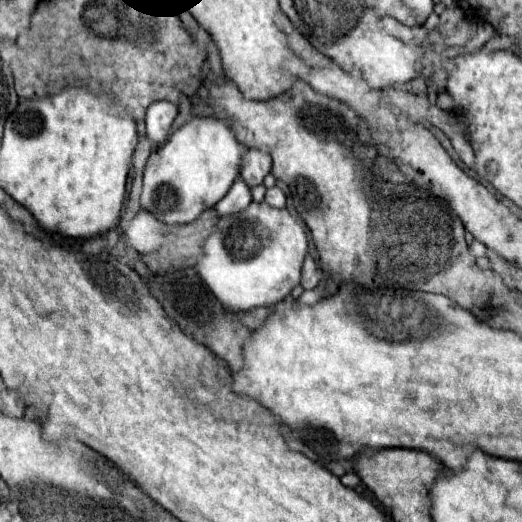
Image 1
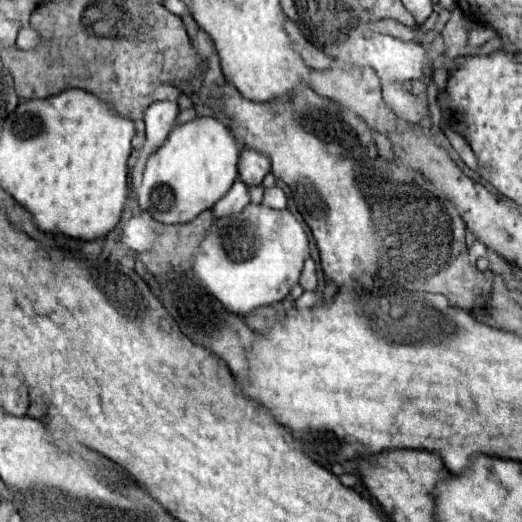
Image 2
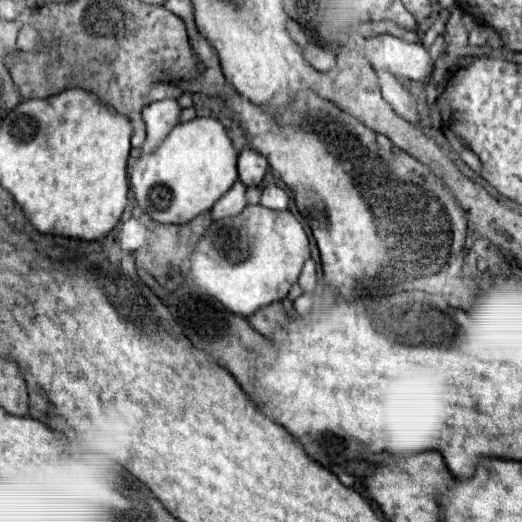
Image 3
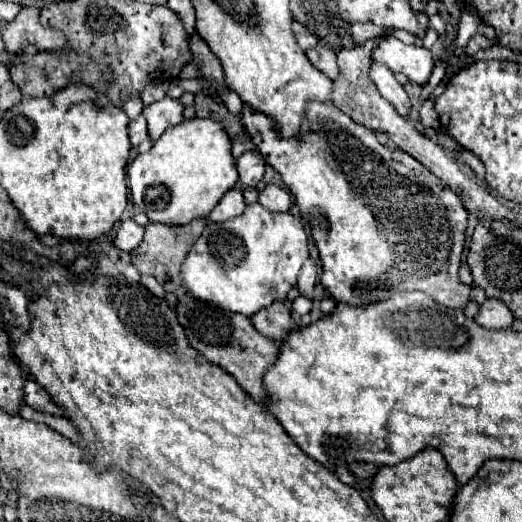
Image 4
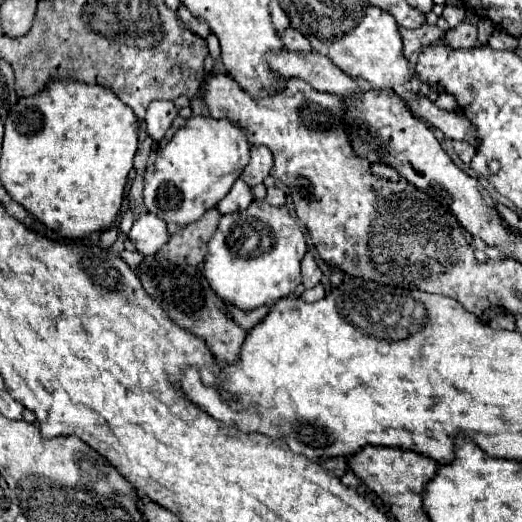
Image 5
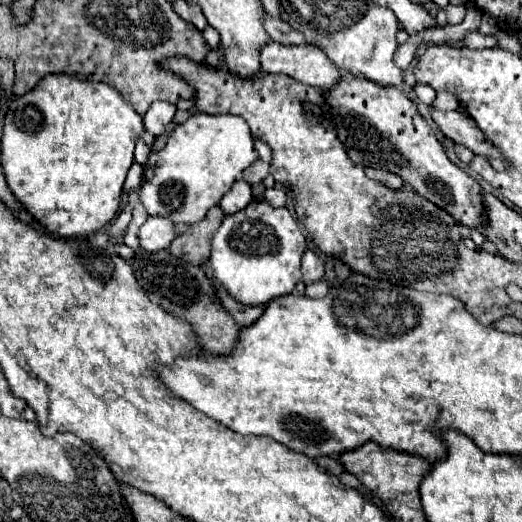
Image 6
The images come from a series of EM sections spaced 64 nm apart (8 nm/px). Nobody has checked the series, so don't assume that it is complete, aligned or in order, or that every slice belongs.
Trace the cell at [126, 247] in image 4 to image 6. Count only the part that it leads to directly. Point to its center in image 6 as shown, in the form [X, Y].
[157, 234]

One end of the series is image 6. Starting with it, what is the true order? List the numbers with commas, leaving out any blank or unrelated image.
6, 5, 1, 2, 3, 4

